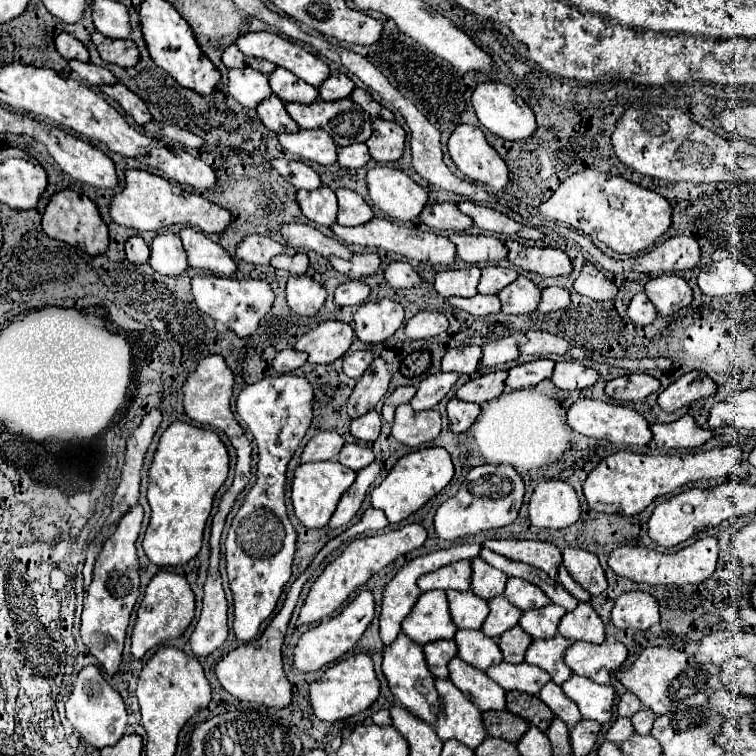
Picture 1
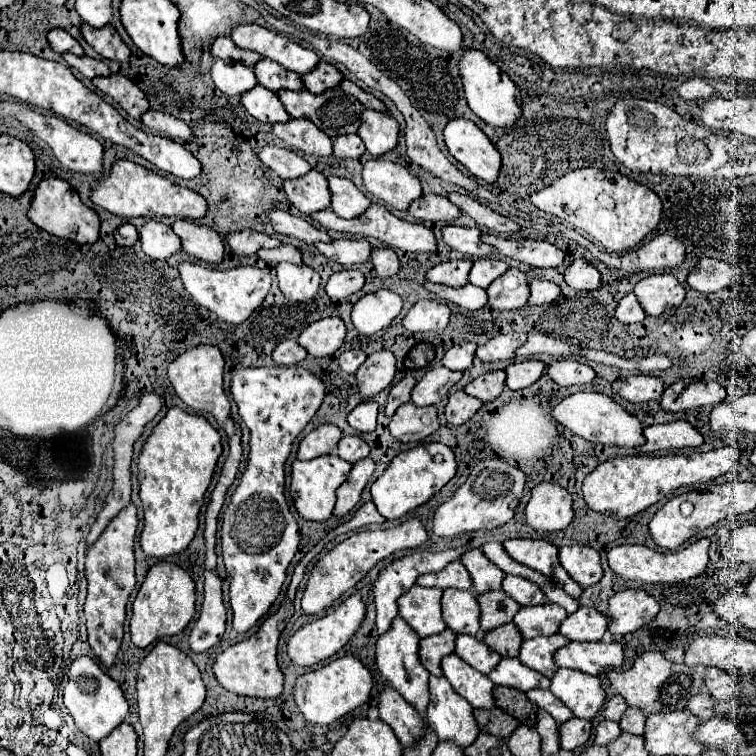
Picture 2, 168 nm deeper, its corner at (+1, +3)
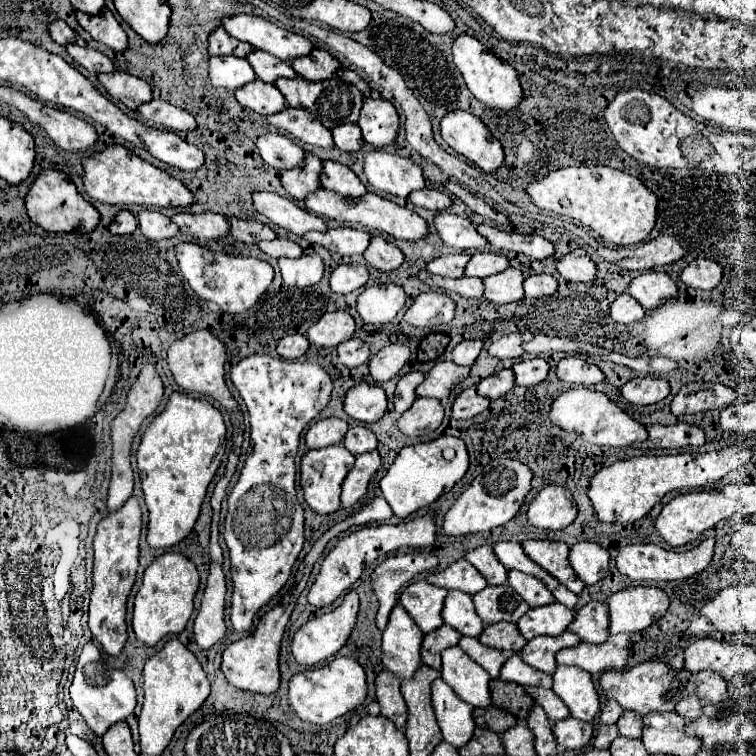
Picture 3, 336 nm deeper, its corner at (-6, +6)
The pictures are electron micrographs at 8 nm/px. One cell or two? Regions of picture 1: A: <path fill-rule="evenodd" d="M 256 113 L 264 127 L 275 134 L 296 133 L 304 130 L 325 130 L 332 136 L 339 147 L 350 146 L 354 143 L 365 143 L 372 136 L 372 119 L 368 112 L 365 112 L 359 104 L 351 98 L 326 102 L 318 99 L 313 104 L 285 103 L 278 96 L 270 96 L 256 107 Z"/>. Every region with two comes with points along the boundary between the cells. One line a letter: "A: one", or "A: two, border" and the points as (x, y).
A: two, border (285, 103), (284, 106), (287, 113), (300, 129)

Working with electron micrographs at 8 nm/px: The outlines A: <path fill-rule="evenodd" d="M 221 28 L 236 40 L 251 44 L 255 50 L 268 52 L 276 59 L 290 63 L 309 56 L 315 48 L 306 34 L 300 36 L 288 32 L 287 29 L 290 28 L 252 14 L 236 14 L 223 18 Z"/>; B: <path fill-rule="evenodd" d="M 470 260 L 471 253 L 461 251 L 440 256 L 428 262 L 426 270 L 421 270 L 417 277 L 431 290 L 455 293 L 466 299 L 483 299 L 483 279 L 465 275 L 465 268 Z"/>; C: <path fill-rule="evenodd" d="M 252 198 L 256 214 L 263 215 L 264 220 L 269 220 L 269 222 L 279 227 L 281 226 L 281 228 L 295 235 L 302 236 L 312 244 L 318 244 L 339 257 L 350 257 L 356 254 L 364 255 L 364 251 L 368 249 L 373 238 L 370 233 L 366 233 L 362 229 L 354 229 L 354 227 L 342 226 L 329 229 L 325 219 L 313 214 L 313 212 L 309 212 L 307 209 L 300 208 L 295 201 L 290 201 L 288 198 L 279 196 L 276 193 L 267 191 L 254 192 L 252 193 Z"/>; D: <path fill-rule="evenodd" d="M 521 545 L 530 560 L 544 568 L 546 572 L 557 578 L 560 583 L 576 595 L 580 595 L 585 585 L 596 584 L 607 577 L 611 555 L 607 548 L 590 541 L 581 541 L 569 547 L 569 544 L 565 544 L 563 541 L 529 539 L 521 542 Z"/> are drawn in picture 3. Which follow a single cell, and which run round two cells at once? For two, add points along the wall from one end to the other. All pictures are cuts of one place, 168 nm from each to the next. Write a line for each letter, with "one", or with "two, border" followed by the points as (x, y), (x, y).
A: one
B: two, border (426, 270), (430, 273), (450, 278), (459, 278), (464, 274)
C: two, border (329, 229), (325, 231), (308, 231), (302, 236)
D: two, border (569, 547), (569, 565), (585, 584)

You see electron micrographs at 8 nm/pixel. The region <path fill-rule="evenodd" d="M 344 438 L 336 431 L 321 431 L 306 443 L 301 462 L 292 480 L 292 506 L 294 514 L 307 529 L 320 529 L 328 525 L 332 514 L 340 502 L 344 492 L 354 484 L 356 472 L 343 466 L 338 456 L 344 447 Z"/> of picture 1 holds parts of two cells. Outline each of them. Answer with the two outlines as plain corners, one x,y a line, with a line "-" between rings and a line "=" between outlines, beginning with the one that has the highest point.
321,431
306,443
302,452
301,462
337,461
342,448
344,438
336,431
=
321,461
300,464
292,480
292,506
294,514
307,529
320,529
328,525
344,492
354,484
356,472
343,466
340,461

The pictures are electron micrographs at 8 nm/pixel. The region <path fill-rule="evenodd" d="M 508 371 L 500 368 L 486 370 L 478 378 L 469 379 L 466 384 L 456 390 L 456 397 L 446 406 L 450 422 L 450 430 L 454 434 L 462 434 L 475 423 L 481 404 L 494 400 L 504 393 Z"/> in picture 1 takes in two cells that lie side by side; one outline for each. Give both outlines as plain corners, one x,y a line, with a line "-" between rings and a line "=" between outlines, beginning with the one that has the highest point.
500,368
486,370
480,377
469,379
466,384
460,386
456,390
455,398
479,405
494,400
504,393
506,377
508,377
506,370
=
452,398
446,406
450,422
450,430
454,434
462,434
475,423
481,405
472,402
463,402
459,398

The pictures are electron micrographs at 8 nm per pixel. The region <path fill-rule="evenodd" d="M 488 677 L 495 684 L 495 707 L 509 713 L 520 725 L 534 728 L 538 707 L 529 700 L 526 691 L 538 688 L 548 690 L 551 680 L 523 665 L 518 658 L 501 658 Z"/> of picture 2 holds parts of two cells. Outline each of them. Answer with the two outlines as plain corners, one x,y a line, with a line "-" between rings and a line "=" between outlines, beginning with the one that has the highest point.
501,658
488,677
495,686
512,687
524,692
538,688
548,690
551,683
549,678
523,665
518,658
=
495,686
493,689
495,707
513,716
520,725
534,728
537,724
538,707
529,700
526,692
512,687

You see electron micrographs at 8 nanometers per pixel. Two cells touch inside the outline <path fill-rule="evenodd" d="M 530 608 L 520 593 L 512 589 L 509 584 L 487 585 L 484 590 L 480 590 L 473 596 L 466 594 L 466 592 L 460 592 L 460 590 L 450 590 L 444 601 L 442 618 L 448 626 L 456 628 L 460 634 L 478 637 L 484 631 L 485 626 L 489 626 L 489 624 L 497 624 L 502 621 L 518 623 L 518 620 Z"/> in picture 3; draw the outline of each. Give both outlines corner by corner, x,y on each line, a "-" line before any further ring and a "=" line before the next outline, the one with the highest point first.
507,583
500,586
487,585
484,590
473,594
472,600
476,615
480,616
485,626
502,621
518,623
531,608
520,593
=
460,590
448,592
444,601
442,618
448,626
456,628
464,636
478,637
485,628
480,616
476,615
472,596

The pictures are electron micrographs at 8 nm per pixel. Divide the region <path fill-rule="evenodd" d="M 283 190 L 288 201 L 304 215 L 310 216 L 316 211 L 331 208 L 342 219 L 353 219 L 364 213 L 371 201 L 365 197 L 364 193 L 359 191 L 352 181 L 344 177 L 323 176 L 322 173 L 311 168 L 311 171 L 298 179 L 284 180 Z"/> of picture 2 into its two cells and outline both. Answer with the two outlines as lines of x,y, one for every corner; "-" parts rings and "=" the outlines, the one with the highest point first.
311,171
298,179
284,180
283,190
288,201
304,215
330,208
328,182
319,171
=
326,177
329,187
330,208
342,219
353,219
364,213
371,201
359,191
352,181
344,177

